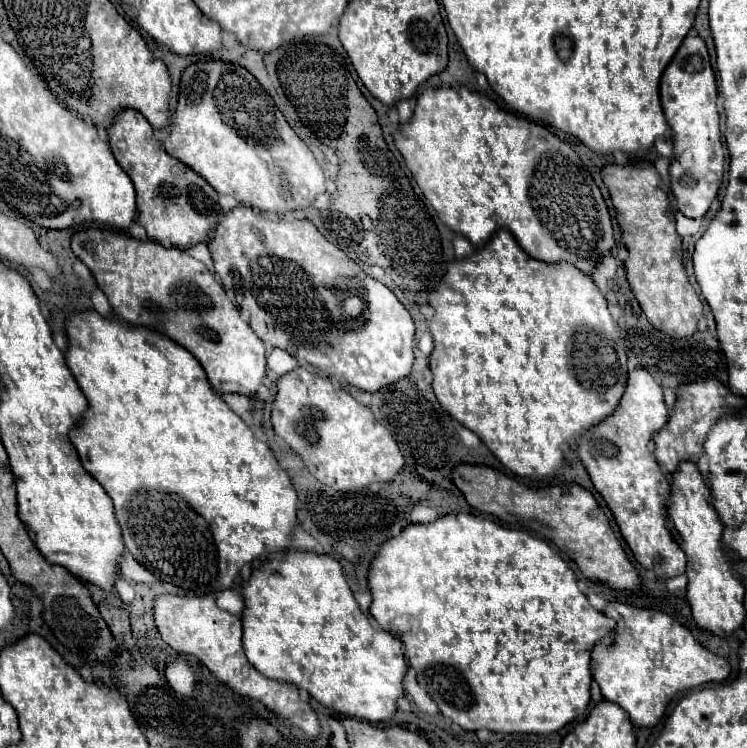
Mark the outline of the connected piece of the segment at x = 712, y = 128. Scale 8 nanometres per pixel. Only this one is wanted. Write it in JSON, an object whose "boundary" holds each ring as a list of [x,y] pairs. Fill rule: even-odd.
{"boundary":[[[685,37],[679,51],[671,59],[669,67],[661,77],[661,105],[667,117],[667,123],[673,131],[673,149],[675,159],[671,161],[671,191],[677,199],[677,209],[689,219],[701,219],[711,201],[717,197],[717,191],[723,183],[725,171],[725,155],[721,145],[721,131],[719,131],[719,113],[717,113],[717,81],[711,69],[709,53],[705,41],[701,37]],[[691,149],[695,157],[695,167],[683,169],[679,163],[679,155]]]}

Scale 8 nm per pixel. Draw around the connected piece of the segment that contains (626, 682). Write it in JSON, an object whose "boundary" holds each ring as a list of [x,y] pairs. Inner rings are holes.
{"boundary":[[[607,603],[603,613],[617,621],[617,635],[613,641],[601,641],[601,645],[593,649],[591,673],[601,689],[603,699],[623,707],[635,727],[655,727],[663,717],[671,697],[675,697],[679,691],[695,689],[703,683],[721,683],[729,677],[729,663],[723,657],[713,655],[705,647],[701,647],[701,643],[691,635],[691,631],[669,615],[661,611],[629,607],[623,603]]]}

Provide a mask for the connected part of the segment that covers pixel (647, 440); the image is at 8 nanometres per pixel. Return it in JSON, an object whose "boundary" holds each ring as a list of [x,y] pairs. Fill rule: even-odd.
{"boundary":[[[635,369],[629,373],[627,389],[617,413],[607,417],[603,425],[597,425],[585,433],[579,441],[577,453],[595,489],[613,511],[621,535],[635,559],[645,569],[653,569],[659,577],[677,577],[685,573],[687,555],[667,529],[667,503],[671,487],[653,455],[653,435],[665,427],[667,419],[661,385],[649,371]]]}

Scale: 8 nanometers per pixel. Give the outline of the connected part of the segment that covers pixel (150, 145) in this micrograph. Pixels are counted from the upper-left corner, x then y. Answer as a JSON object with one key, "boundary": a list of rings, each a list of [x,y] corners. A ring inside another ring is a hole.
{"boundary":[[[125,109],[117,115],[115,125],[107,129],[107,135],[117,163],[135,185],[137,223],[145,227],[149,239],[177,249],[191,249],[197,243],[207,243],[223,213],[217,191],[187,165],[167,155],[153,137],[153,127],[141,113]]]}

